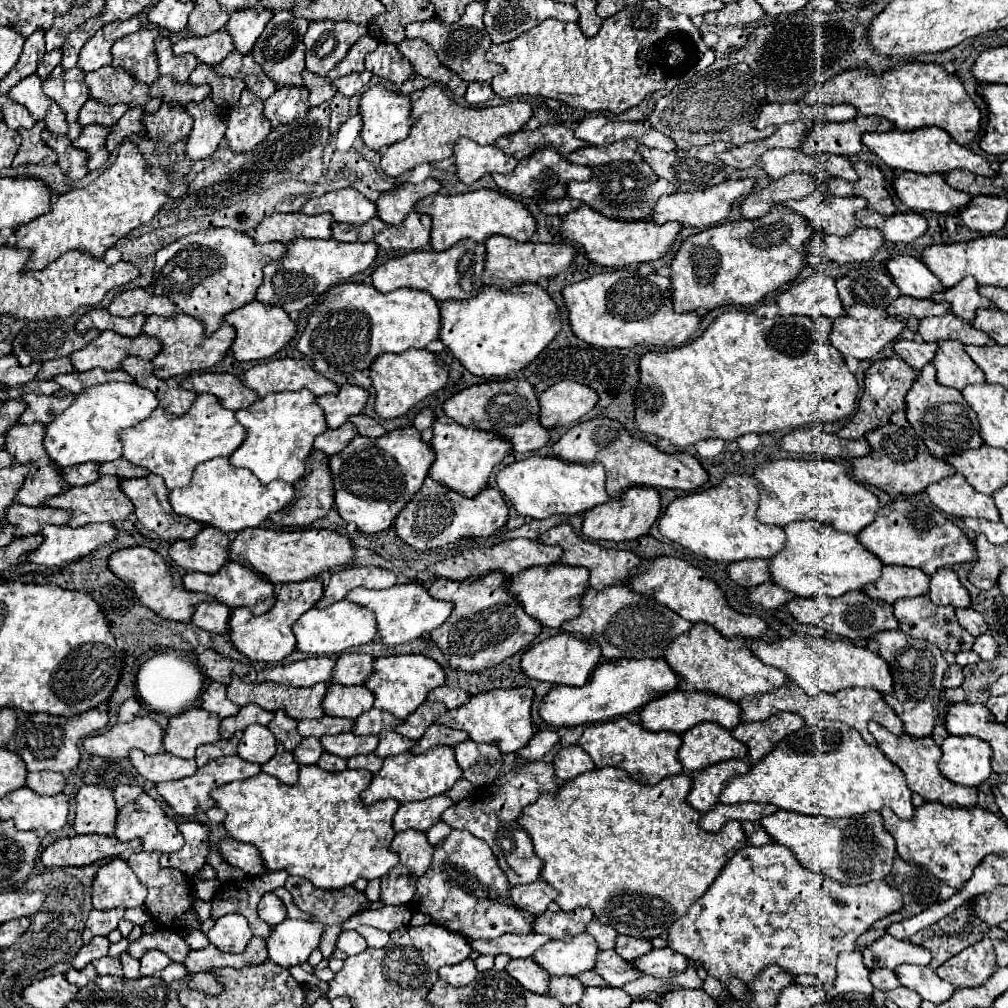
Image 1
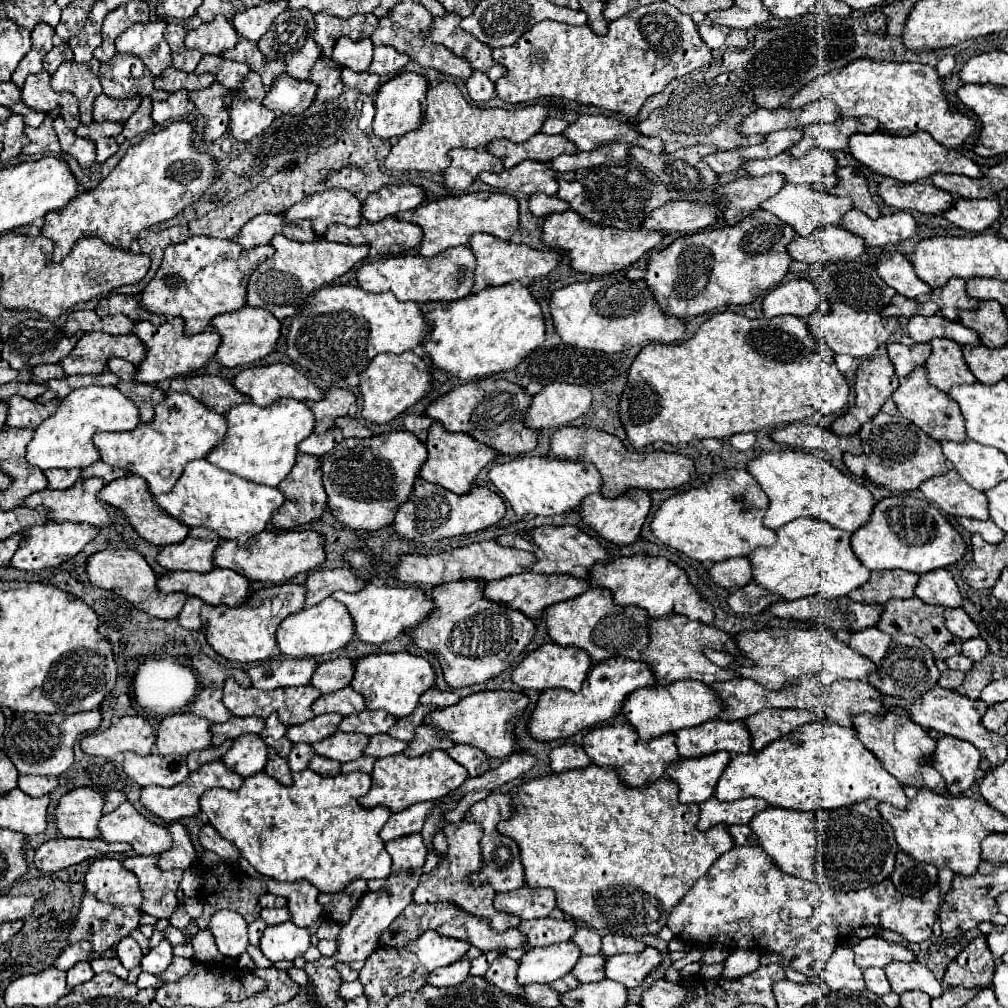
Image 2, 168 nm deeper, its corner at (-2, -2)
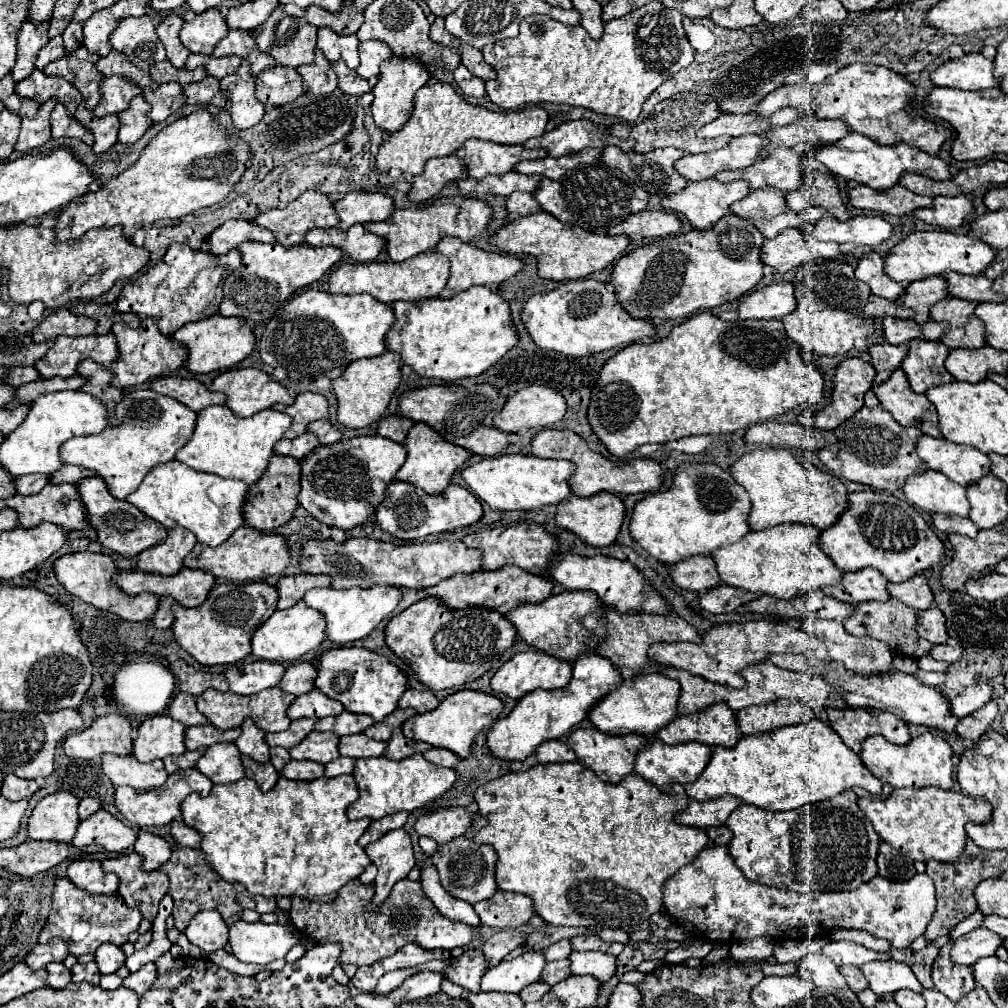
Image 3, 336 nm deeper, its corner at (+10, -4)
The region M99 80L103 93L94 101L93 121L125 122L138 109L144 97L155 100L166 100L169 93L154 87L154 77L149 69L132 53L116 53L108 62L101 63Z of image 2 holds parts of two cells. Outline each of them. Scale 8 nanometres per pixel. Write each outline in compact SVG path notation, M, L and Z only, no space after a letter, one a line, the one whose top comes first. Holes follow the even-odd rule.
M116 53L108 62L101 63L100 85L103 94L114 99L150 97L166 100L169 93L154 87L154 77L149 69L132 53Z
M99 94L94 101L93 121L125 122L142 103L142 97L114 99L106 94Z

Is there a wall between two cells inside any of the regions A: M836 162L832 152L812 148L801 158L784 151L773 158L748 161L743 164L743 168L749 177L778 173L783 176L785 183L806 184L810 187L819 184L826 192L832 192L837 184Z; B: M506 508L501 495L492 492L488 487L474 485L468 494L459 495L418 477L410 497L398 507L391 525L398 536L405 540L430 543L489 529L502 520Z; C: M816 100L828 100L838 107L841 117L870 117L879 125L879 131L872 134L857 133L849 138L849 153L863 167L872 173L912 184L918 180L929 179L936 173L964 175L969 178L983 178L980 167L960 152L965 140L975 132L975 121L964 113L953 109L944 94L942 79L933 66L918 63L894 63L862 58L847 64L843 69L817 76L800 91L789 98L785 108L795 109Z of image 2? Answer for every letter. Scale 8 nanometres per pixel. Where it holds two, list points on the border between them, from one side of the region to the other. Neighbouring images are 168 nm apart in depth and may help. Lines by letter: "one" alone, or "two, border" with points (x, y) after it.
A: one
B: one
C: two, border (880, 130), (902, 136), (910, 135), (917, 130), (927, 131), (949, 149), (959, 151)

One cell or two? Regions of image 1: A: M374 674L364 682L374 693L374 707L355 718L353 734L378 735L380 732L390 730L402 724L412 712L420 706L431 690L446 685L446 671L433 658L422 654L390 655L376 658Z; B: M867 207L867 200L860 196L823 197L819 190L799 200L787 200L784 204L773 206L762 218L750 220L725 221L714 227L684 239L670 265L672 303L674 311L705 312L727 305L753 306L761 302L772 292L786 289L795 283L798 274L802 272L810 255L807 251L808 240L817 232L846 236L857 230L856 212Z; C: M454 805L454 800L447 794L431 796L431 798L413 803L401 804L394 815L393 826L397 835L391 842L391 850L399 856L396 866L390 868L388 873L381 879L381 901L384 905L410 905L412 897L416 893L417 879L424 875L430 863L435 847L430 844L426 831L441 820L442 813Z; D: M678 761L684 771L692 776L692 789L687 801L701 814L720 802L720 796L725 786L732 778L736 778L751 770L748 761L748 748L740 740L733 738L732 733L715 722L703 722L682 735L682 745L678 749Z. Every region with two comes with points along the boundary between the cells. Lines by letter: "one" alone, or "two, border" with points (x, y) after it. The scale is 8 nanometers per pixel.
A: two, border (374, 707), (381, 708), (402, 719)
B: two, border (783, 205), (796, 211), (817, 231)
C: two, border (397, 832), (413, 828), (424, 833)
D: two, border (747, 760), (726, 759), (720, 763), (713, 763), (704, 769), (689, 773)

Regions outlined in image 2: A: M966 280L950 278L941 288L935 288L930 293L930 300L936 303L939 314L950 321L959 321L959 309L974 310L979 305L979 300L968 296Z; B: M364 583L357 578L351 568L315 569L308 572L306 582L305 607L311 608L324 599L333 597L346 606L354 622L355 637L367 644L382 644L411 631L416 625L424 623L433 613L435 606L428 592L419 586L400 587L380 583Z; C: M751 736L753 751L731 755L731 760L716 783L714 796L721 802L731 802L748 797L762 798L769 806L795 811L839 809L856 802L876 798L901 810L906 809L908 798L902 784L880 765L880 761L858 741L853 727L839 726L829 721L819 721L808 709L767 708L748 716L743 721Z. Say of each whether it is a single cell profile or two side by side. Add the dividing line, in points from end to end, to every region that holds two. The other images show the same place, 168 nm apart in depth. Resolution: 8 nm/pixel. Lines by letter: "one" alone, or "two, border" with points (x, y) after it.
A: one
B: two, border (368, 584), (353, 592), (337, 590), (331, 596)
C: two, border (817, 719), (799, 725), (779, 738), (770, 741), (760, 749), (753, 751)

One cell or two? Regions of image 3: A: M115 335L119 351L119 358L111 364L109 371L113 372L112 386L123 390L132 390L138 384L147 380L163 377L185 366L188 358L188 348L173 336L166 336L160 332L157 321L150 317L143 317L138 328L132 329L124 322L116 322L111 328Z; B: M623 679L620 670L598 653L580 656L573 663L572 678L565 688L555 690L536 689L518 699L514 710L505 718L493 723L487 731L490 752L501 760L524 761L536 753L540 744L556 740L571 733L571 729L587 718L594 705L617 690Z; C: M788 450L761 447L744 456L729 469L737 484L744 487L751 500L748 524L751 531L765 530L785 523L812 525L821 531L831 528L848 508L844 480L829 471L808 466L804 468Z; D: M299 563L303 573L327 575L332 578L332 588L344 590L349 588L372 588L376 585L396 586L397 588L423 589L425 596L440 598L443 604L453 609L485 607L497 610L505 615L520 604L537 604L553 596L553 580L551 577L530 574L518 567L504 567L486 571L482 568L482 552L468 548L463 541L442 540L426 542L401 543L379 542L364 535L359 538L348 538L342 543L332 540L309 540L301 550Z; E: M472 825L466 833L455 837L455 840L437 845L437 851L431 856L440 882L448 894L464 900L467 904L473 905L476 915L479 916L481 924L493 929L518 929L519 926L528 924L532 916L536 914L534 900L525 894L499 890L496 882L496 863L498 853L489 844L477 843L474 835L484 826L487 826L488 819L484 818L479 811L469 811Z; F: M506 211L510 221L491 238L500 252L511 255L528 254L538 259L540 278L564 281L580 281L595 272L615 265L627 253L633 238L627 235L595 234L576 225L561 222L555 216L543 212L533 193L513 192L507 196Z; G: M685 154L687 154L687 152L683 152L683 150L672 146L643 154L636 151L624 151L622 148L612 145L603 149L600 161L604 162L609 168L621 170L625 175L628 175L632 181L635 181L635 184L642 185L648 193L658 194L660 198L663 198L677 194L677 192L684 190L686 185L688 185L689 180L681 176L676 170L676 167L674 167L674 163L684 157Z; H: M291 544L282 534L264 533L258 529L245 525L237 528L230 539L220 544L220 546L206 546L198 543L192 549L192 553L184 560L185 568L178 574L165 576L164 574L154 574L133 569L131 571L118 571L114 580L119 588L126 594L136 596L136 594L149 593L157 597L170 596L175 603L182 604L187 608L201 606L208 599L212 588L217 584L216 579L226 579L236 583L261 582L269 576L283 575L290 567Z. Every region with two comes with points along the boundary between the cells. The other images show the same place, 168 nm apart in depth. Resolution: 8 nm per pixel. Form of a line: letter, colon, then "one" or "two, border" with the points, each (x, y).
A: one
B: one
C: one
D: two, border (482, 569), (451, 575), (423, 589)
E: two, border (498, 888), (492, 895), (472, 904)
F: two, border (542, 211), (526, 215), (510, 218)
G: one
H: two, border (185, 567), (208, 571), (216, 578)

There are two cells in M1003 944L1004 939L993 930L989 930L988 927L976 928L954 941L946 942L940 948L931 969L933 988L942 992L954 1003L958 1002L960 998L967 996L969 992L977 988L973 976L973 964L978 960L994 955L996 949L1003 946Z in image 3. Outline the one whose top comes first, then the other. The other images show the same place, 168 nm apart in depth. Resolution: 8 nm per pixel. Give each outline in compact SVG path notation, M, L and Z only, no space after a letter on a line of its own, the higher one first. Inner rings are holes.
M980 927L956 938L953 944L952 962L973 967L976 961L994 955L996 949L1003 946L1004 939L988 927Z
M949 941L940 948L931 969L931 978L933 988L956 1003L977 988L977 984L973 976L973 967L952 962L950 951L953 947L953 941Z

